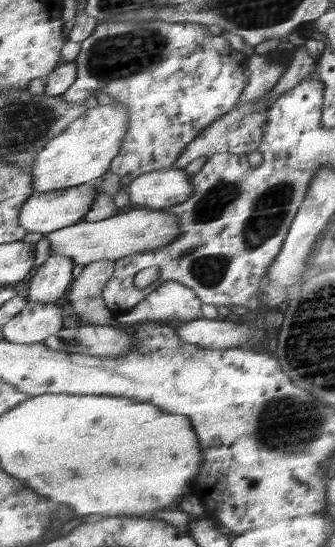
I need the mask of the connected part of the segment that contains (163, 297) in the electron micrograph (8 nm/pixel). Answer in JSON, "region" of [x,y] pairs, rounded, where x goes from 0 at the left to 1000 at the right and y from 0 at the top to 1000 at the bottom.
{"region":[[[499,514],[442,539],[424,554],[346,578],[343,592],[409,592],[418,587],[478,587],[531,583],[549,589],[609,581],[606,550],[570,525],[531,514]]]}

